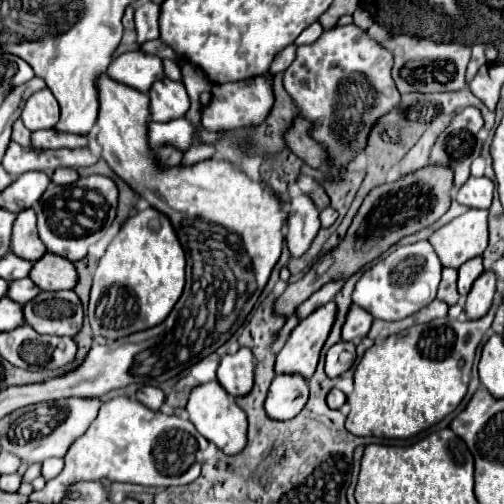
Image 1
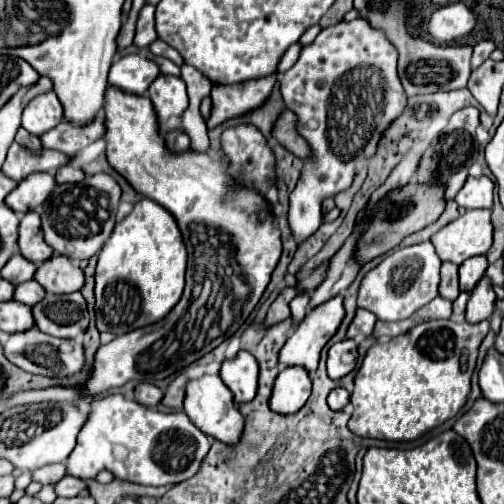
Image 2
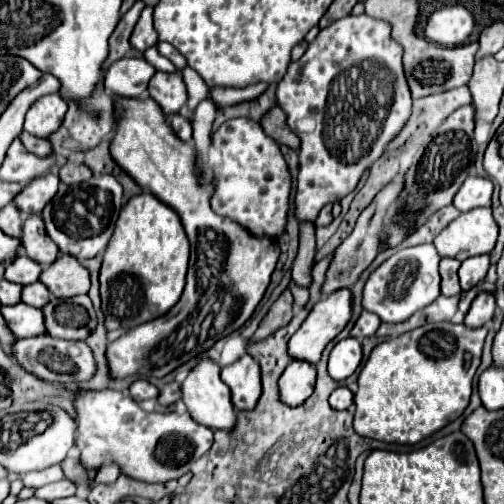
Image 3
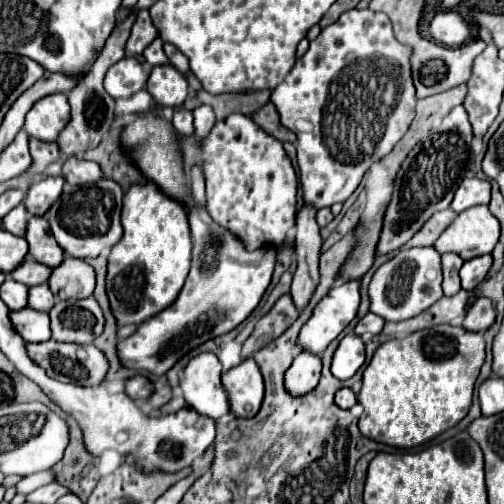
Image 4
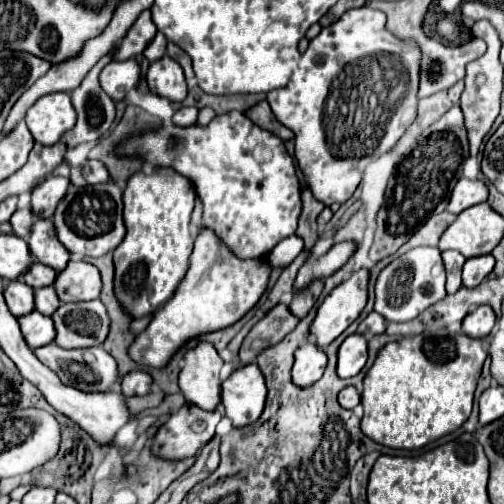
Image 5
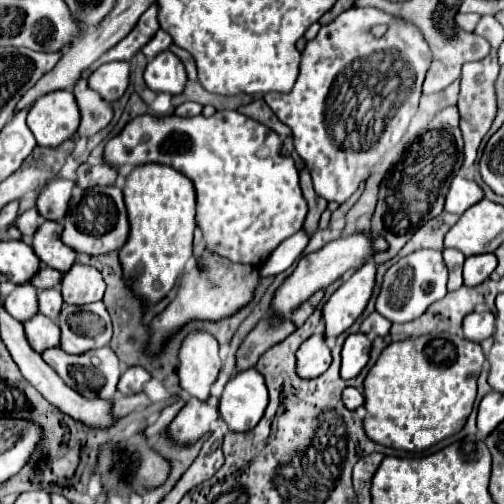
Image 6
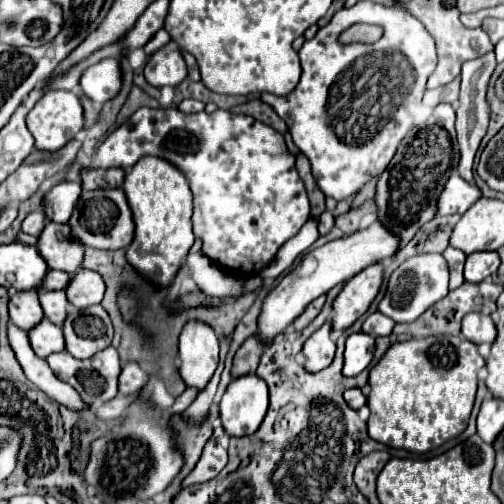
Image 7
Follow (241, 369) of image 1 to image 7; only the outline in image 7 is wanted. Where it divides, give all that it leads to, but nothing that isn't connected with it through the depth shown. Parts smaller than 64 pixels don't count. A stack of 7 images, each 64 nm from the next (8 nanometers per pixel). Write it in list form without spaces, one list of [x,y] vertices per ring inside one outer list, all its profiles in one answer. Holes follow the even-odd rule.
[[[256,374],[232,380],[220,400],[220,418],[230,436],[250,436],[268,410],[268,386]]]

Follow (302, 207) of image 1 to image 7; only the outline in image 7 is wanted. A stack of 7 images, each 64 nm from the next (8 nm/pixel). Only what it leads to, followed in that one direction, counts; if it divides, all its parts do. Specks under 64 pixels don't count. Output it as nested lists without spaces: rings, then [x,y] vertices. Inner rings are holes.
[[[358,2],[352,8],[342,8],[334,14],[330,24],[318,30],[312,40],[306,40],[300,50],[302,78],[298,86],[286,96],[262,94],[262,100],[274,108],[274,112],[286,122],[294,144],[310,160],[312,176],[324,196],[344,200],[356,194],[370,178],[382,174],[390,164],[398,144],[412,128],[412,114],[420,104],[426,80],[436,68],[436,48],[432,36],[428,36],[424,24],[412,18],[398,6],[384,8],[374,2]],[[352,24],[378,24],[384,28],[384,36],[374,44],[340,44],[340,34]]]

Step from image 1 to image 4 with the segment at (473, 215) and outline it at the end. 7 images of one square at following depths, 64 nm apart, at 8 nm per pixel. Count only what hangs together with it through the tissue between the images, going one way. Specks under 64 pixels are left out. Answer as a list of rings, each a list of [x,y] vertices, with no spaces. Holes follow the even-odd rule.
[[[474,206],[456,216],[456,220],[440,234],[434,248],[440,254],[454,252],[462,260],[491,254],[500,236],[500,222],[490,214],[488,206]]]

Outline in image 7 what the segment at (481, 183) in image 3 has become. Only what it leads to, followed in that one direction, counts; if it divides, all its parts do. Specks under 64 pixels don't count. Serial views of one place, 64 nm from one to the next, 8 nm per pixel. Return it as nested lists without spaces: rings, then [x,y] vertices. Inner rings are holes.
[[[452,172],[452,176],[438,200],[438,216],[464,214],[480,196],[482,194],[480,194],[478,186],[468,184],[466,180],[460,178],[458,172]]]

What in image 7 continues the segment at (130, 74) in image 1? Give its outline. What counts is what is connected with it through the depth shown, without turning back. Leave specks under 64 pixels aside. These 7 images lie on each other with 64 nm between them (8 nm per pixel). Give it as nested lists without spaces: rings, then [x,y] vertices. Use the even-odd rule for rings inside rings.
[[[106,58],[88,68],[80,78],[82,92],[96,104],[104,104],[118,96],[122,88],[122,68],[116,58]]]

